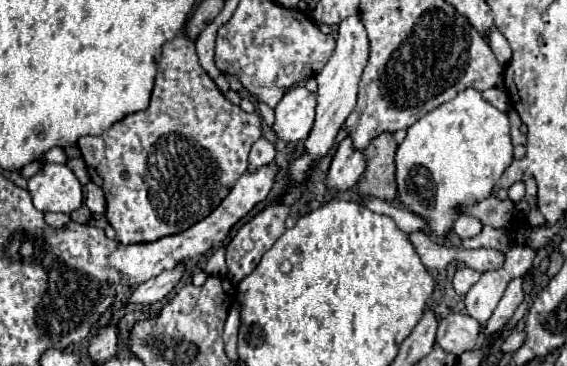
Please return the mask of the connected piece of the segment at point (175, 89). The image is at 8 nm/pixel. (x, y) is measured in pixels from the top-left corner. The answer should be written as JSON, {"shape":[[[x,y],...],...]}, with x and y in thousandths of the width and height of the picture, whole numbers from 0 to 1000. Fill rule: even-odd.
{"shape":[[[314,96],[307,101],[303,112],[296,112],[289,128],[286,128],[286,156],[282,156],[282,172],[279,172],[279,205],[275,205],[275,227],[272,227],[272,249],[268,249],[268,270],[265,270],[265,287],[261,298],[254,303],[240,303],[240,309],[229,309],[222,314],[219,325],[205,331],[190,358],[183,358],[180,369],[173,374],[141,374],[138,380],[138,407],[152,440],[152,456],[155,456],[155,478],[159,489],[180,511],[183,522],[183,538],[187,538],[187,598],[190,609],[201,620],[205,631],[205,658],[215,664],[215,669],[240,669],[240,664],[265,664],[265,658],[279,658],[286,648],[296,648],[296,642],[310,642],[310,637],[321,637],[328,626],[335,626],[342,609],[356,604],[360,593],[367,593],[384,560],[388,549],[406,527],[406,516],[413,511],[413,495],[423,489],[423,478],[437,462],[437,418],[441,418],[441,402],[448,385],[459,380],[462,369],[462,325],[455,309],[430,309],[420,287],[409,287],[395,260],[392,249],[381,238],[381,227],[367,210],[367,199],[353,183],[349,172],[349,150],[346,150],[346,134],[342,134],[342,117],[328,101],[328,96]]]}

